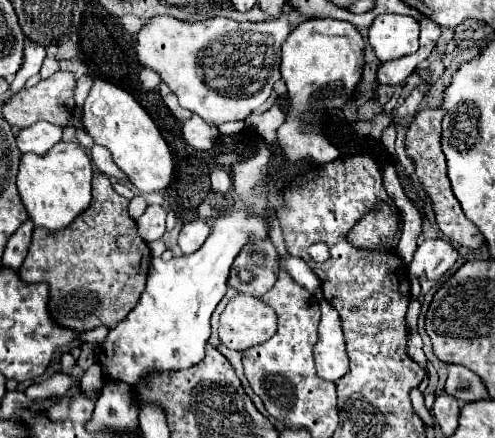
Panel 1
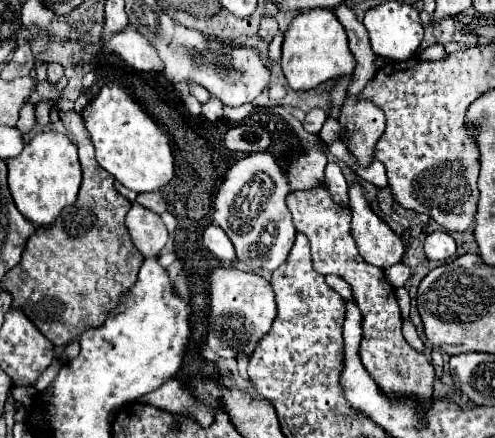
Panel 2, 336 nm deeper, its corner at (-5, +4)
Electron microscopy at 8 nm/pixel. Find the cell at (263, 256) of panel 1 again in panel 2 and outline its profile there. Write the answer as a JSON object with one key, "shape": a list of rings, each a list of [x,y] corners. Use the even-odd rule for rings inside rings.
{"shape":[[[266,151],[250,153],[224,171],[212,199],[212,219],[230,237],[236,247],[238,261],[244,263],[248,269],[262,267],[274,271],[286,261],[296,239],[292,215],[286,207],[286,195],[290,191],[292,189],[288,175]]]}

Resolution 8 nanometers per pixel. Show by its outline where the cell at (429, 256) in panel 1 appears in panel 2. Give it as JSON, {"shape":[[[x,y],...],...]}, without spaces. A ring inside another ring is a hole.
{"shape":[[[434,231],[426,237],[424,241],[424,253],[428,259],[432,261],[446,261],[450,257],[454,257],[456,253],[456,243],[450,237],[450,233],[444,231]]]}

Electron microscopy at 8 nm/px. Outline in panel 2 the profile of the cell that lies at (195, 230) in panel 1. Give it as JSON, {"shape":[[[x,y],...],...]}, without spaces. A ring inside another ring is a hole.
{"shape":[[[208,225],[206,227],[206,231],[204,231],[204,245],[220,261],[234,261],[236,259],[234,245],[228,241],[228,235],[218,225]]]}

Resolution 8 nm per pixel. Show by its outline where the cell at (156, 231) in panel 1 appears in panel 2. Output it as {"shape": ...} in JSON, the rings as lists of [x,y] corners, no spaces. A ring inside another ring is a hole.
{"shape":[[[152,191],[152,193],[142,193],[142,195],[138,195],[138,199],[136,199],[140,205],[144,205],[146,209],[150,209],[150,211],[154,211],[154,213],[164,213],[166,211],[166,201],[162,199],[162,195],[158,193],[158,191]]]}

